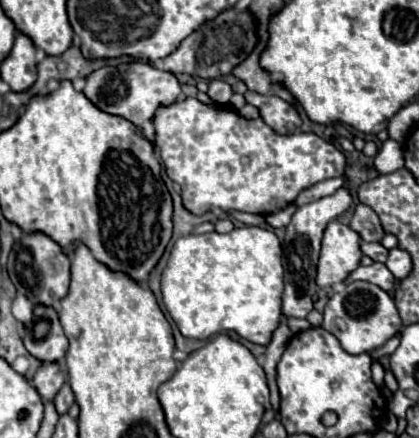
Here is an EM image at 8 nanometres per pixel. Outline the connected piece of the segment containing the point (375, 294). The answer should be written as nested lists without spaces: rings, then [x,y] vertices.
[[[355,281],[329,297],[321,327],[331,331],[347,353],[369,353],[373,349],[379,349],[395,331],[401,329],[401,317],[387,291],[367,281]]]

